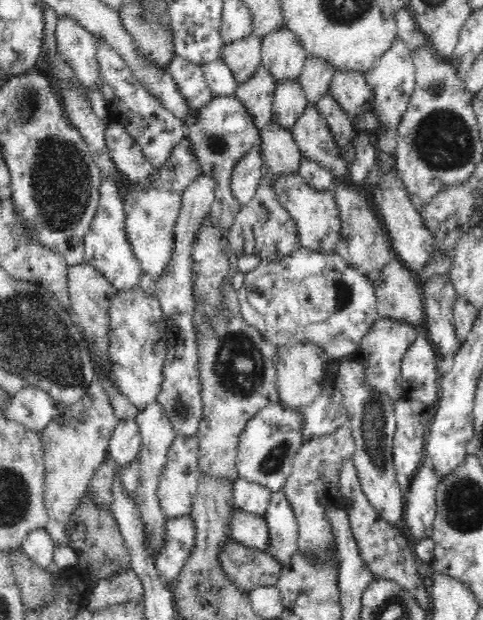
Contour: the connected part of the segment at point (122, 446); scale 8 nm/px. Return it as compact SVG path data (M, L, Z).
M119 420L108 446L108 453L122 467L133 462L142 448L142 437L136 420Z

